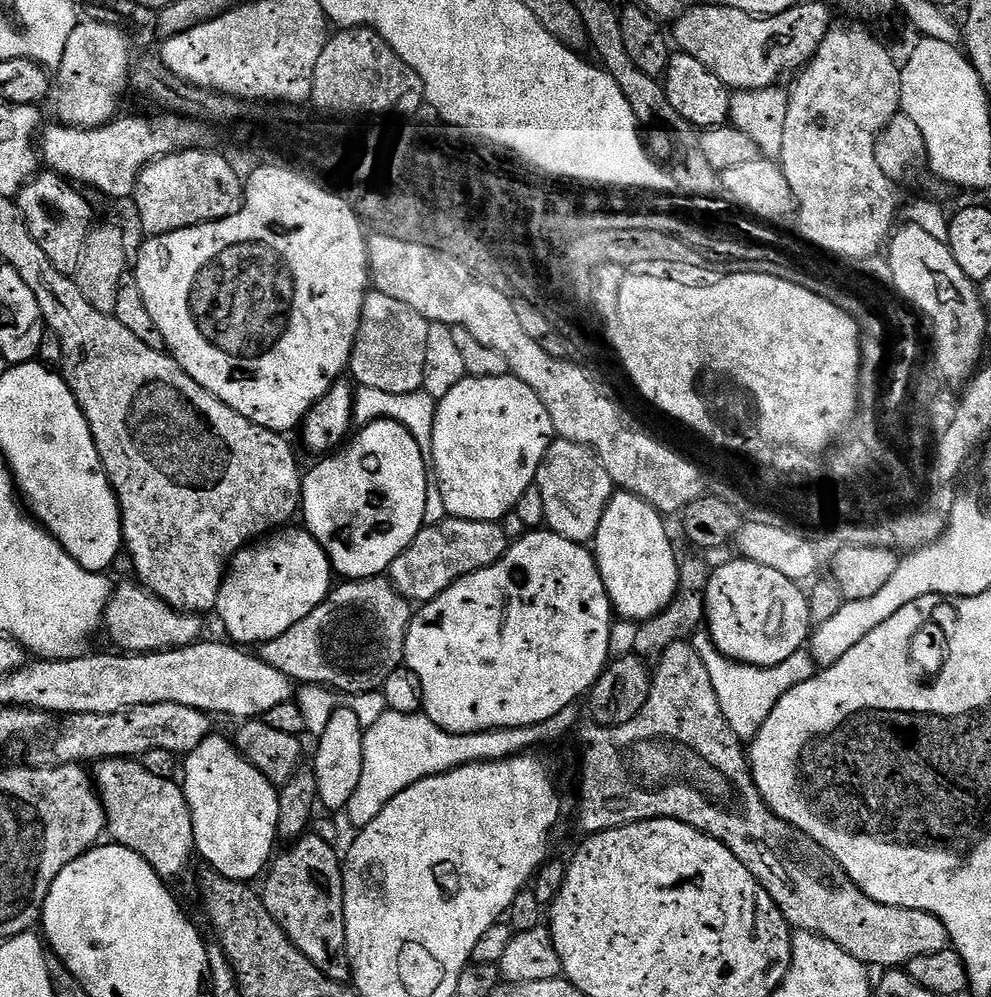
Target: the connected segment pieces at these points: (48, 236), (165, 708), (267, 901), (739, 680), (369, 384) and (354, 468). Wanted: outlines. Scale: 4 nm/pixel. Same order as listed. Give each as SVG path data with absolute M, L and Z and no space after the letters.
M44 170L28 181L18 197L26 226L30 226L30 234L34 234L34 242L42 246L46 258L50 258L50 262L54 262L62 274L70 277L76 275L86 238L94 227L92 210L79 191L83 192L73 181L57 176L51 170Z
M158 702L150 706L134 706L118 714L78 714L63 721L60 733L53 738L52 744L45 748L36 748L29 754L27 763L34 768L57 768L63 764L87 765L87 760L123 760L125 758L142 758L150 750L170 750L177 754L193 752L207 736L213 735L213 717L207 712L199 712L190 706L178 706L174 702Z
M305 834L299 840L291 841L284 853L277 855L271 861L266 875L263 877L262 899L266 910L270 910L270 918L282 926L286 938L322 970L332 980L347 981L352 974L352 963L348 957L346 946L346 930L344 929L344 869L342 867L341 853L332 849L328 840L320 836Z
M697 631L690 642L694 650L698 650L702 662L706 662L706 670L710 670L710 682L718 694L718 706L722 706L722 714L730 730L734 730L734 734L741 738L756 736L766 718L770 718L774 706L778 706L780 699L794 686L806 682L818 671L816 663L812 660L811 651L808 650L790 654L790 658L786 658L786 662L778 666L759 668L749 664L739 664L737 660L731 660L721 654L707 631Z
M375 290L362 306L362 318L352 351L350 376L359 387L386 390L386 394L410 394L424 387L426 330L429 321L403 302Z
M375 420L373 424L363 425L359 431L335 454L321 459L324 461L322 461L321 464L314 465L309 472L307 469L307 471L303 473L302 487L300 490L302 517L304 516L304 520L302 520L303 527L308 529L309 534L322 546L322 550L326 550L328 560L332 563L333 573L345 581L369 580L372 576L383 576L391 569L394 558L398 558L402 555L406 550L406 546L410 546L410 542L414 542L414 538L425 525L426 498L428 497L428 486L430 483L429 465L426 463L426 458L418 446L418 442L414 442L414 434L410 434L410 430L406 430L406 426L402 426L393 420Z

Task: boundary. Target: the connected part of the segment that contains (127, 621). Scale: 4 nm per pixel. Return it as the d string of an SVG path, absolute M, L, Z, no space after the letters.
M131 582L115 589L108 609L104 612L103 627L108 628L108 636L115 647L124 654L137 652L167 652L170 648L185 648L197 643L200 636L199 615L190 612L180 612L170 607L162 598L149 592L143 584Z

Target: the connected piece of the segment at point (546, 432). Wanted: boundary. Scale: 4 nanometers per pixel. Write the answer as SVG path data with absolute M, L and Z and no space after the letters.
M509 374L481 380L477 376L468 376L458 382L458 386L436 405L430 457L434 465L434 482L442 490L442 502L446 502L448 516L458 520L503 521L503 516L515 509L518 498L535 485L536 472L553 439L546 406L542 406L538 394L517 376Z

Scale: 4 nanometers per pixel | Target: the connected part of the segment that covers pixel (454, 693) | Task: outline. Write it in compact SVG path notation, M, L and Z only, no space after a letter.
M528 530L523 535L521 540L513 539L509 543L508 552L498 562L494 562L494 566L486 566L486 570L478 570L454 582L454 586L438 594L438 598L423 605L410 622L404 647L404 664L414 674L418 674L418 682L422 682L423 715L428 716L430 722L434 722L442 730L454 734L470 734L490 732L493 728L529 728L532 724L541 724L554 718L562 710L573 707L579 696L580 699L587 697L610 663L610 630L614 623L614 609L596 565L593 549L562 538L551 530Z

